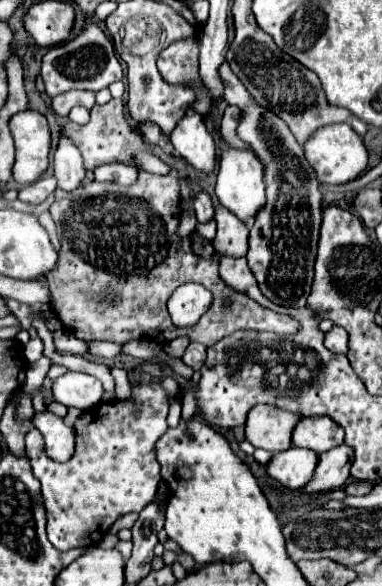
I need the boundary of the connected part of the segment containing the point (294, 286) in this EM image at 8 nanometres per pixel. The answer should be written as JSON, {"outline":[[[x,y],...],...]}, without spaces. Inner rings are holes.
{"outline":[[[227,61],[219,67],[219,77],[223,81],[223,101],[229,105],[239,105],[243,109],[243,121],[239,125],[239,137],[247,141],[257,157],[265,163],[265,183],[267,183],[267,205],[257,215],[251,235],[247,265],[255,275],[261,293],[283,307],[305,307],[311,283],[313,283],[313,263],[317,257],[319,225],[321,225],[321,191],[313,167],[303,157],[303,147],[295,141],[293,133],[287,129],[285,121],[275,117],[275,113],[257,105],[239,77],[231,71]]]}

